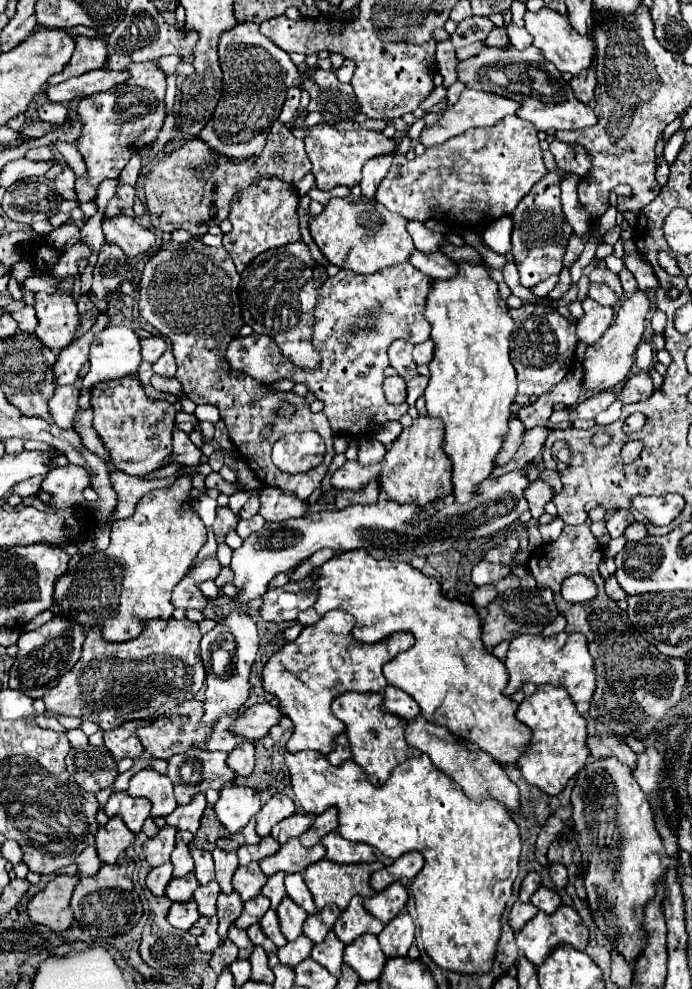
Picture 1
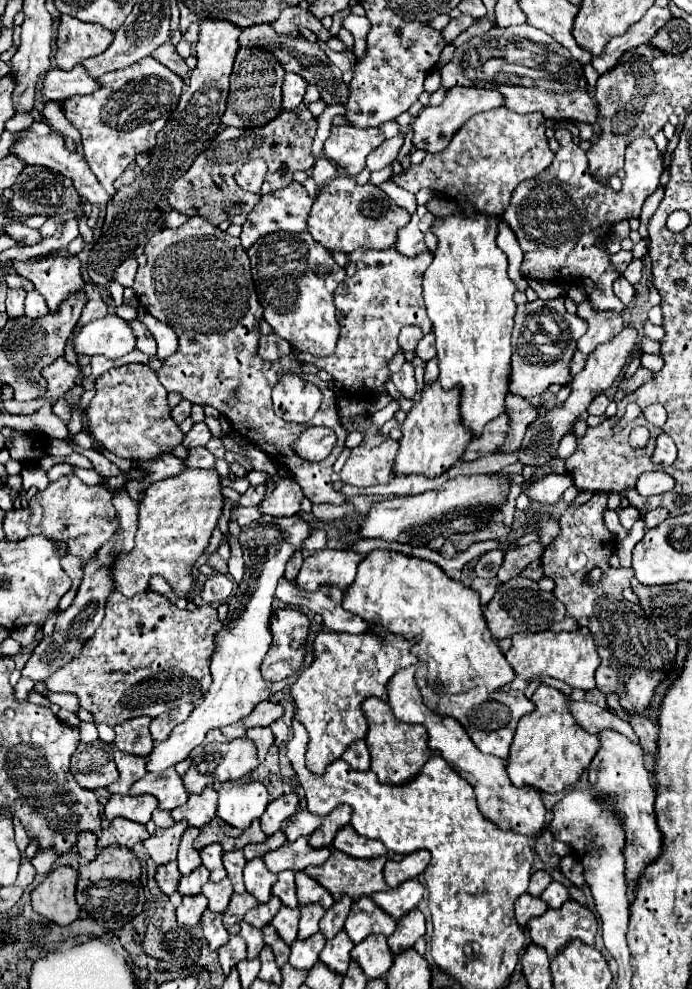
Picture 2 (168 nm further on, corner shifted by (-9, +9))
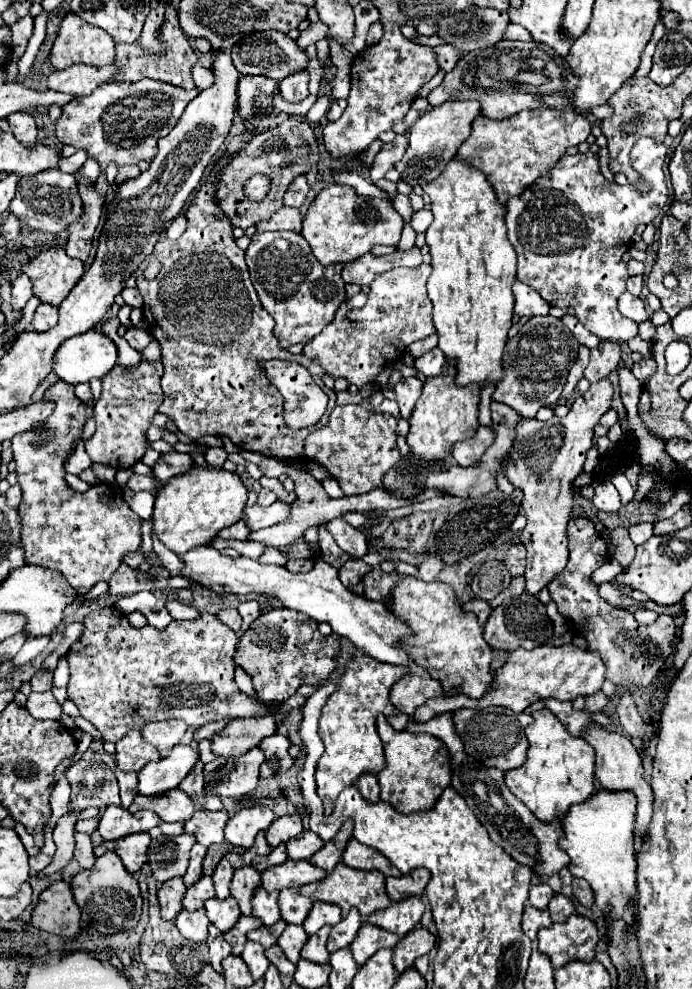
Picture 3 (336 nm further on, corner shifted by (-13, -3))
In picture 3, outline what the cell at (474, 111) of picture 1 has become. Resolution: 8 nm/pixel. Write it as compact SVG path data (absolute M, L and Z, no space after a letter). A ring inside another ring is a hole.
M477 100L467 102L445 102L437 108L431 108L429 112L421 114L419 120L409 130L409 148L401 162L395 164L395 168L401 174L401 180L405 180L409 186L415 184L427 184L435 180L447 162L455 156L457 148L469 138L473 120L481 116L481 104Z

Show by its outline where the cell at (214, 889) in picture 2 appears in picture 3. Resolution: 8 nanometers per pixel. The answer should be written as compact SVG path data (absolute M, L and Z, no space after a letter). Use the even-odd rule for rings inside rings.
M233 896L225 900L209 898L205 902L205 910L207 910L207 918L211 920L211 924L215 924L221 932L227 932L229 928L233 928L241 916L241 910L237 908L237 900Z

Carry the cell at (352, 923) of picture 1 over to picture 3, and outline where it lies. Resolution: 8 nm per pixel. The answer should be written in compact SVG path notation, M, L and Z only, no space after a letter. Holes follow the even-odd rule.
M363 922L353 944L349 946L353 952L353 958L357 962L357 966L363 966L377 950L381 948L393 948L399 942L397 934L385 932L383 928L375 928L369 922Z

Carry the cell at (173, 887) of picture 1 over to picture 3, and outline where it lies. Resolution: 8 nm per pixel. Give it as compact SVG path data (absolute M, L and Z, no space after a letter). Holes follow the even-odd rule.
M203 876L197 884L193 884L191 888L187 888L187 894L183 898L183 908L193 912L193 910L199 910L203 906L205 900L213 898L215 896L215 890L213 890L213 880L211 876Z

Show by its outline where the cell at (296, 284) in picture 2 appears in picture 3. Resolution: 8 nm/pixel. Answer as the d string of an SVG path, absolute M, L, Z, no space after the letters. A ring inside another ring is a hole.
M295 232L255 234L251 238L249 248L245 250L245 258L247 258L249 274L251 274L253 286L259 294L259 300L261 300L263 308L275 320L273 334L279 340L281 348L289 348L293 344L301 344L301 342L305 344L305 342L313 340L333 320L339 304L347 298L345 296L345 284L343 284L343 278L341 278L343 264L331 264L331 266L317 264L317 258L313 256L313 252L309 252L309 244L305 242L305 238L301 234L295 234Z

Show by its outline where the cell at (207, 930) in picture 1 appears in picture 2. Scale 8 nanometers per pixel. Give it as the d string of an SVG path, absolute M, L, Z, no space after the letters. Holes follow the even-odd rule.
M205 910L203 918L201 918L201 928L203 928L203 934L205 934L211 950L217 950L229 942L229 932L223 928L221 918L223 918L223 914L211 912L211 910Z

